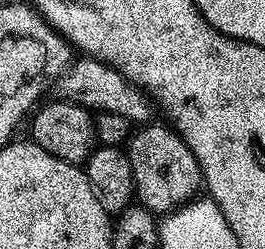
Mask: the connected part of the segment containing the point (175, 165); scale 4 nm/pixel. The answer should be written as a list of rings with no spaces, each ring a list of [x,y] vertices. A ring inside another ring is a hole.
[[[144,124],[126,143],[126,153],[132,169],[134,198],[153,215],[163,216],[197,197],[202,186],[200,165],[190,148],[173,129],[157,124]]]

